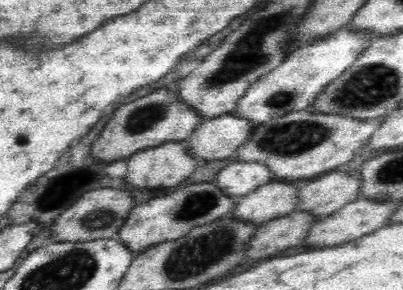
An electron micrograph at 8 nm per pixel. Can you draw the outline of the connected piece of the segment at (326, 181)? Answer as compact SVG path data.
M327 172L298 189L298 211L308 211L318 219L331 215L344 205L358 199L361 173Z

